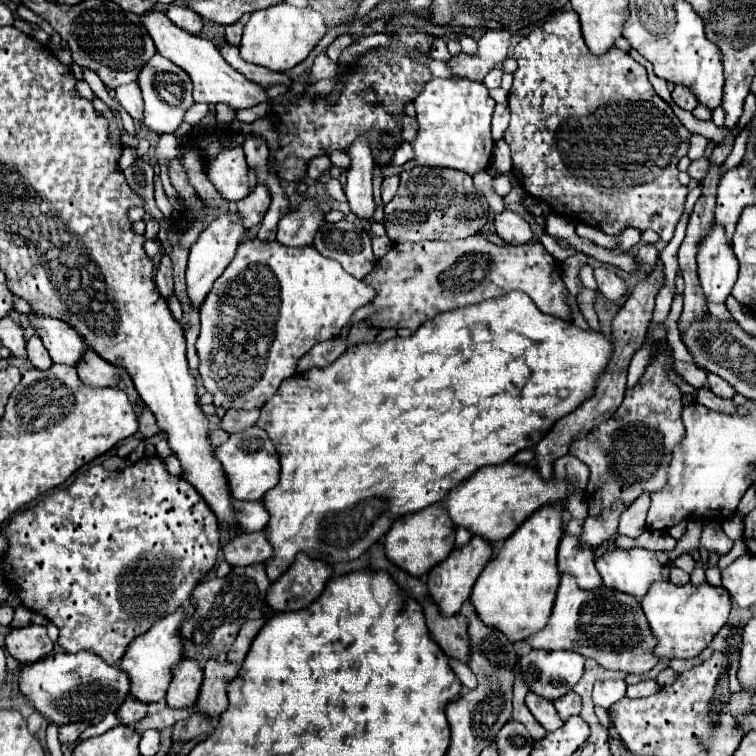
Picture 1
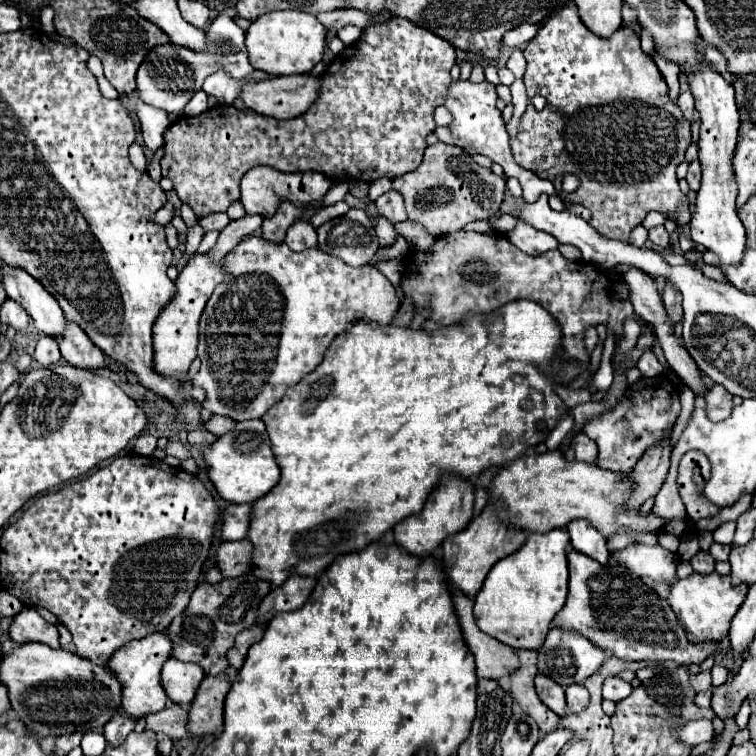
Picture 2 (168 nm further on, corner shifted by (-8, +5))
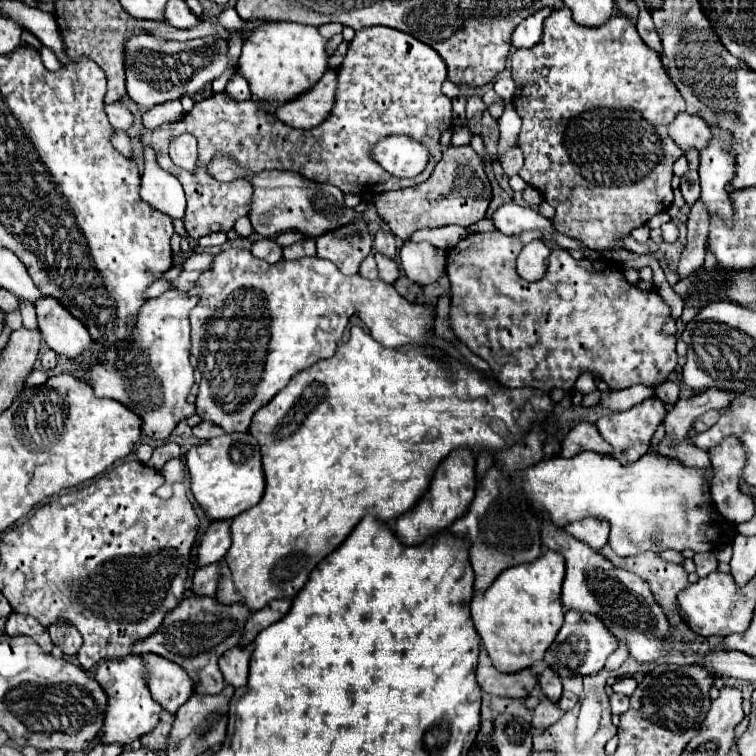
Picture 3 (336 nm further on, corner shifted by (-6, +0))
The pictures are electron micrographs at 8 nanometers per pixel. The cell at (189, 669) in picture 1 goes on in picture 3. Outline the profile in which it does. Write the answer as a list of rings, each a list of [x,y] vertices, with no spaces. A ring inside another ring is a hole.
[[[143,654],[145,678],[151,696],[163,706],[163,710],[175,714],[181,704],[193,694],[193,682],[181,670],[181,666],[161,658],[157,654]]]

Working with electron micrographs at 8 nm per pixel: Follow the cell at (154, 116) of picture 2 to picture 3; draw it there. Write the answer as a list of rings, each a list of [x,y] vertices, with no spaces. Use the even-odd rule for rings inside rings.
[[[145,148],[145,172],[141,176],[141,200],[151,208],[177,220],[185,214],[185,192],[177,178],[155,166],[155,154]]]

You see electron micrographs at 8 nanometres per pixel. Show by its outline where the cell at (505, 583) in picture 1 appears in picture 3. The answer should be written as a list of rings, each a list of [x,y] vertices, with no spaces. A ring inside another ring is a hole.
[[[547,550],[537,562],[513,566],[497,576],[481,596],[471,602],[471,616],[483,646],[499,672],[515,674],[543,660],[563,624],[561,582],[565,562],[561,554]]]

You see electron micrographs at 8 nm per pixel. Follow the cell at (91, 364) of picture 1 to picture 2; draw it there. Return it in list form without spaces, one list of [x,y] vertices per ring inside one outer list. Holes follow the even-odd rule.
[[[71,323],[71,329],[67,329],[67,337],[59,337],[59,349],[63,359],[75,367],[101,369],[105,365],[105,353],[99,351],[99,347],[95,347],[75,323]]]

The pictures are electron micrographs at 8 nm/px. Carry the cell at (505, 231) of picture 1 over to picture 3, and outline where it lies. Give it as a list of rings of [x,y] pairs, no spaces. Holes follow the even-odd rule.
[[[533,240],[527,246],[523,246],[517,258],[519,276],[527,282],[541,280],[549,266],[549,254],[551,254],[551,248],[541,240]]]

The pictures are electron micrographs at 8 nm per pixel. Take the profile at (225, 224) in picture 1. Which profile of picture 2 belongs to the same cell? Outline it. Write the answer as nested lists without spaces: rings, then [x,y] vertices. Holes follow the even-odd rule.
[[[197,253],[189,259],[185,269],[179,273],[175,285],[177,295],[171,305],[159,315],[159,321],[155,321],[153,329],[153,345],[155,345],[155,369],[159,369],[163,375],[179,377],[185,381],[187,369],[191,361],[197,357],[197,339],[199,339],[199,319],[201,313],[213,293],[213,289],[223,281],[223,261],[213,261],[209,253]]]

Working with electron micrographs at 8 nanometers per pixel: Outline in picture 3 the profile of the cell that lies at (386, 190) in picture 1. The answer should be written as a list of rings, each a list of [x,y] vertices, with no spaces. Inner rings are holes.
[[[377,232],[375,236],[375,250],[387,258],[397,258],[397,246],[395,246],[395,238],[391,232]]]

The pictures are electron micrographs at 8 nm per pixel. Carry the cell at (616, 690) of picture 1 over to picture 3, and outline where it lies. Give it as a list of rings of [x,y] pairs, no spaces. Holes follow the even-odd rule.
[[[611,694],[609,700],[611,700],[613,714],[623,714],[623,712],[629,710],[629,698],[627,696],[623,696],[623,694]]]

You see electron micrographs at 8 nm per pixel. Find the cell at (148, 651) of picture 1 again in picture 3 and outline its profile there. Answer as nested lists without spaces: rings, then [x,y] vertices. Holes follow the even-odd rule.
[[[131,654],[121,660],[105,660],[95,668],[93,678],[99,682],[99,686],[107,694],[107,710],[105,710],[105,720],[99,734],[103,744],[129,746],[133,740],[141,738],[143,734],[151,732],[157,726],[159,714],[163,708],[151,698],[143,672],[145,672],[145,666],[141,656],[131,656]]]

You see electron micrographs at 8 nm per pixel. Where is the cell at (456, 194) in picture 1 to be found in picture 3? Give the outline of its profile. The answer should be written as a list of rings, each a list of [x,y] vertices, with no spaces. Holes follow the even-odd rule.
[[[449,146],[449,150],[443,152],[443,158],[435,166],[429,180],[413,188],[377,194],[375,208],[379,212],[379,218],[389,226],[389,230],[405,242],[411,238],[415,230],[423,228],[441,228],[449,224],[467,228],[485,218],[489,200],[491,190],[481,158],[475,154],[471,146]]]

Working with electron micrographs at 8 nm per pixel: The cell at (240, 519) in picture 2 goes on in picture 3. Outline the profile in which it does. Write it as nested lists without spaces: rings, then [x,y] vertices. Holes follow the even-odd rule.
[[[219,520],[219,522],[211,522],[211,526],[207,528],[207,532],[201,536],[199,548],[197,548],[197,566],[209,566],[219,562],[227,550],[231,546],[231,534],[229,534],[229,522],[227,520]]]

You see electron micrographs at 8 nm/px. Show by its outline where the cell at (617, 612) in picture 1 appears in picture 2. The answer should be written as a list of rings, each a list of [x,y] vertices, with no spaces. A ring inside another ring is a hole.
[[[567,547],[569,557],[569,595],[563,609],[551,621],[567,633],[589,639],[599,649],[625,661],[673,661],[677,665],[701,663],[707,655],[719,651],[719,643],[693,645],[687,641],[683,627],[675,621],[675,613],[647,583],[631,577],[617,565],[599,565]]]

